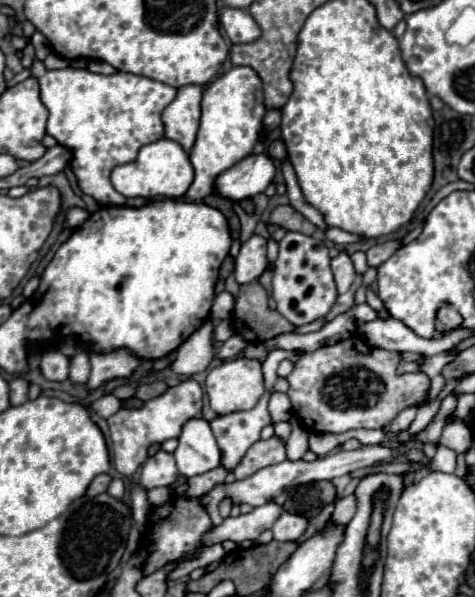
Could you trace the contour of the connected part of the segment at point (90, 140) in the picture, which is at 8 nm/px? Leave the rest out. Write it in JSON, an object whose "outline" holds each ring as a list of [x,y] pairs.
{"outline":[[[33,60],[31,74],[41,86],[41,100],[49,110],[47,134],[57,138],[61,146],[73,150],[73,172],[83,194],[93,196],[105,206],[123,206],[121,196],[109,182],[115,166],[133,162],[141,146],[163,138],[163,108],[175,98],[177,90],[151,80],[147,76],[117,72],[113,76],[89,70],[47,70],[41,60]]]}

